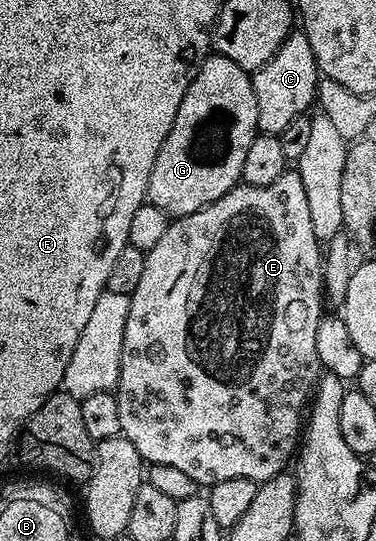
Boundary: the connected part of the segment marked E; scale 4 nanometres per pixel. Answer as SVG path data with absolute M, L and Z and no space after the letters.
M287 170L280 178L276 178L276 182L272 182L272 186L248 186L239 182L235 188L228 190L228 194L224 194L224 198L216 198L216 202L212 202L187 216L171 219L168 230L164 230L164 238L160 238L160 242L156 242L156 246L152 246L152 250L148 250L145 254L144 275L141 276L139 284L136 285L136 290L130 295L128 322L124 322L124 346L120 354L120 378L116 389L118 405L120 406L121 435L125 436L128 442L132 442L132 446L136 446L136 450L147 465L159 464L160 466L178 468L182 473L188 474L188 478L192 478L199 486L228 482L228 478L248 478L249 480L265 482L271 480L276 474L287 471L288 465L286 463L289 460L291 463L295 459L296 449L300 444L300 433L304 428L304 413L311 403L315 387L320 379L320 365L316 354L316 330L324 315L324 309L322 309L322 304L324 305L324 289L322 287L324 252L320 247L320 241L314 236L312 230L312 214L308 214L308 194L304 194L304 182L300 182L300 174L296 170Z

